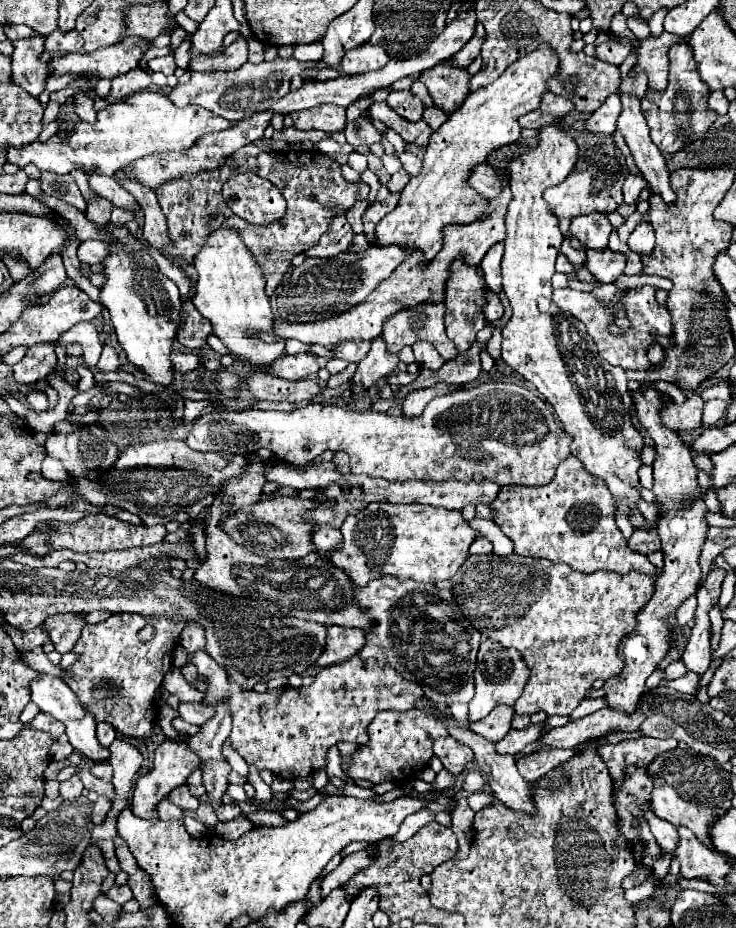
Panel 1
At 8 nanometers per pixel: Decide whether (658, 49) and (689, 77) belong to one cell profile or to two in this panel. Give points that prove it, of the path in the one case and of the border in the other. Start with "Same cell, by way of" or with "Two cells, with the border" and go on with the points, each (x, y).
Two cells, with the border (649, 87), (655, 90), (667, 87), (670, 66), (669, 50), (672, 48), (672, 45), (681, 42)

